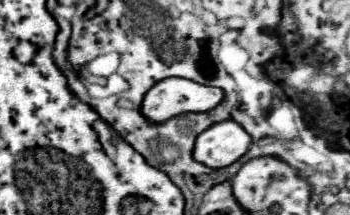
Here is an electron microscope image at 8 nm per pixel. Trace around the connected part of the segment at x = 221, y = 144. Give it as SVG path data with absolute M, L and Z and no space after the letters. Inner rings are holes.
M225 120L209 126L197 136L193 158L209 168L225 168L239 160L249 144L249 134L233 120Z

